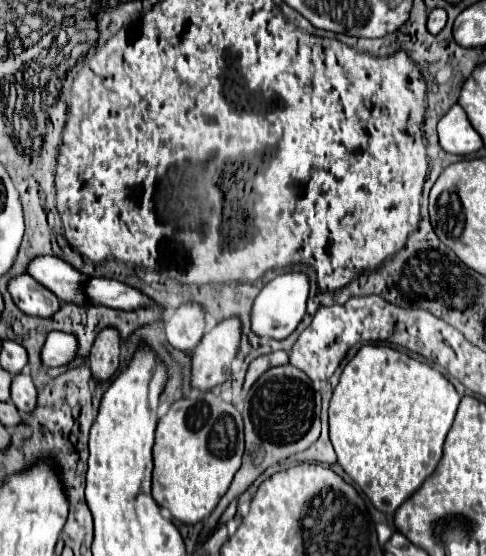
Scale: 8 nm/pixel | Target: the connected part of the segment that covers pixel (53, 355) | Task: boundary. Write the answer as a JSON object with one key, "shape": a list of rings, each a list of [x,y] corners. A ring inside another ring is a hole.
{"shape":[[[49,332],[41,348],[41,364],[45,368],[55,368],[69,364],[77,352],[77,338],[65,332]]]}

